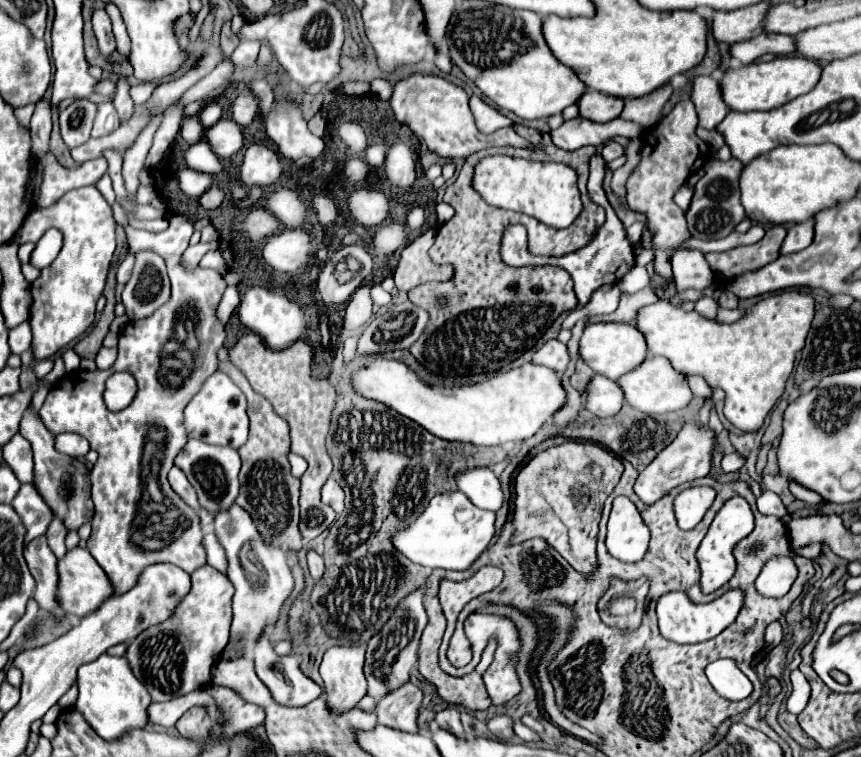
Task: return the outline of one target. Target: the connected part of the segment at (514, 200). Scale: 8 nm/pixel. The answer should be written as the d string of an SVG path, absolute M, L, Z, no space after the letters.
M488 156L480 160L474 174L474 188L482 198L498 208L524 212L544 224L572 224L580 214L580 192L576 188L576 172L558 162L530 162L508 156Z

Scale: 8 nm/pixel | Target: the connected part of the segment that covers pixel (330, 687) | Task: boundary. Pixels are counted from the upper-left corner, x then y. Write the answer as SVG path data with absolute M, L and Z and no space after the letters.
M332 646L320 664L320 676L324 680L324 690L328 706L334 712L346 712L354 708L366 694L364 666L364 646Z

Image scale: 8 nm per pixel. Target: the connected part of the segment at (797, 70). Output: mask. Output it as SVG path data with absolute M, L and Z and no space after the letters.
M778 56L770 62L752 62L740 68L728 68L720 78L722 100L730 110L748 112L748 110L772 110L780 104L808 92L816 80L820 80L820 64L814 60L804 60L804 56L790 58Z

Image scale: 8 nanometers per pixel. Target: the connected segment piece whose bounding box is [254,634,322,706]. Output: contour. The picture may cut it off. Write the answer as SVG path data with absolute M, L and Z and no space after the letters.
M268 636L254 644L254 666L258 678L270 688L272 698L284 706L302 706L320 696L320 686L308 680L298 666L296 656L278 656Z

